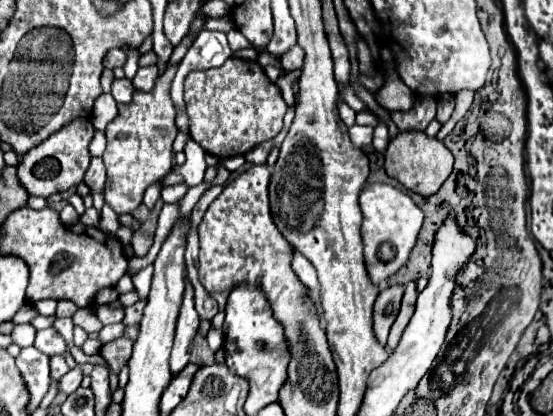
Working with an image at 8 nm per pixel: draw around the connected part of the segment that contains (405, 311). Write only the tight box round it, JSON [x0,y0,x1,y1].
[388,283,418,349]

